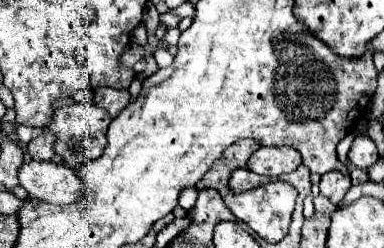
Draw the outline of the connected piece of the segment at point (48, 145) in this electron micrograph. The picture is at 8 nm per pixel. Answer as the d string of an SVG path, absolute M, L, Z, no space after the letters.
M44 129L44 133L40 137L36 137L28 143L28 153L32 155L34 161L50 161L56 155L54 143L56 143L56 135L52 131Z

